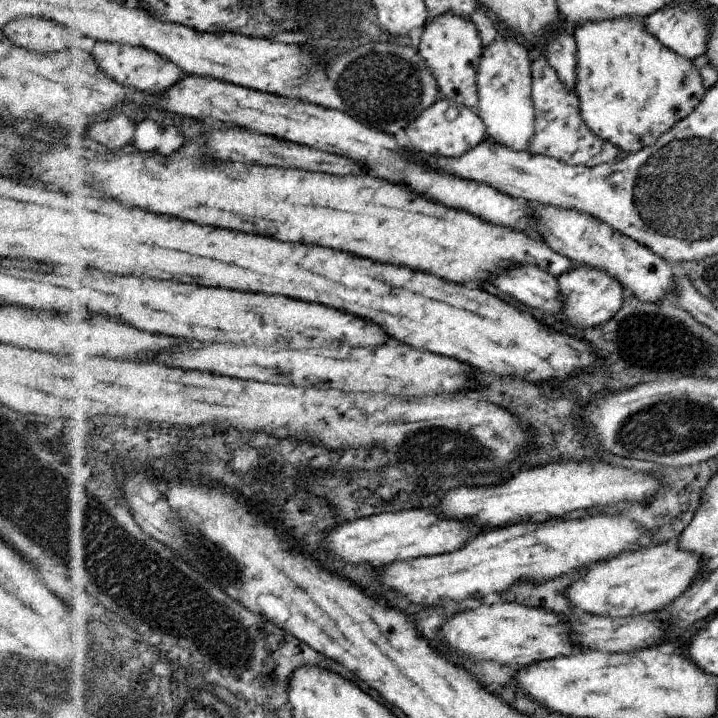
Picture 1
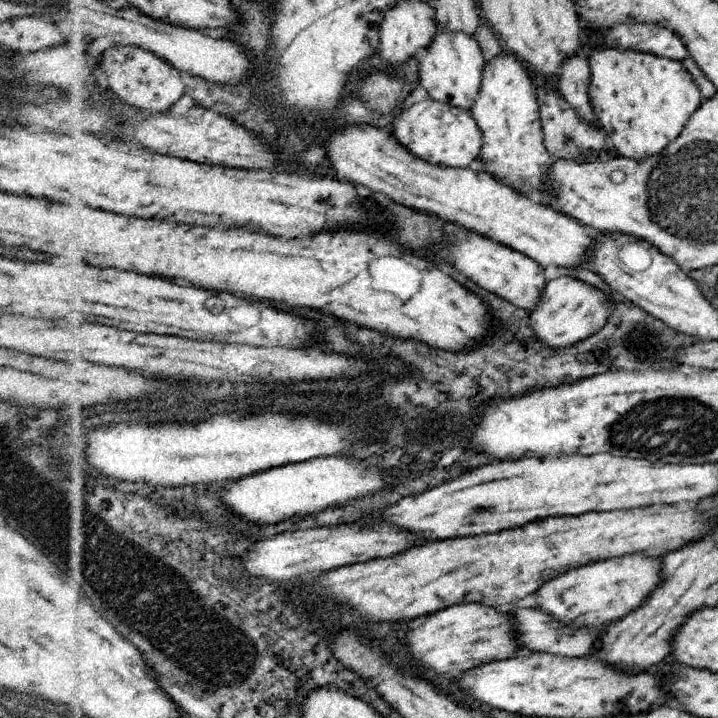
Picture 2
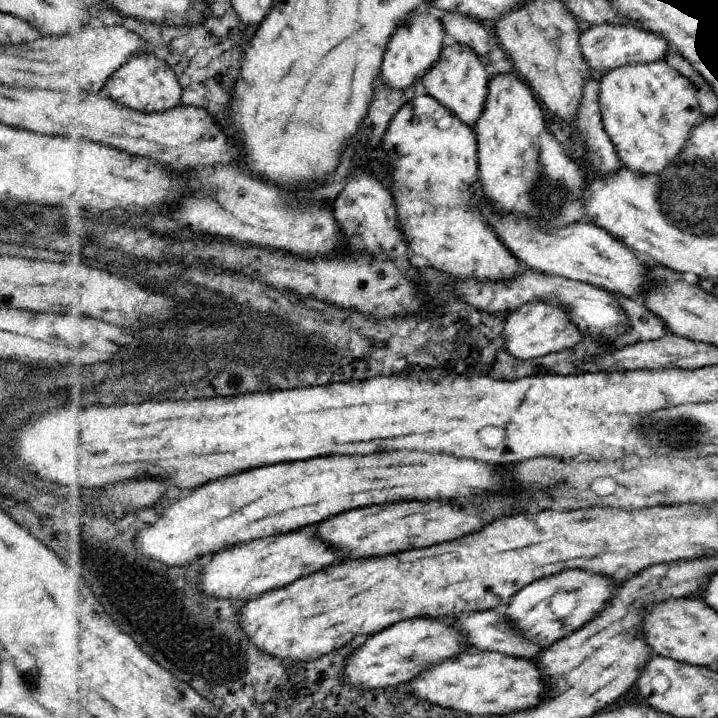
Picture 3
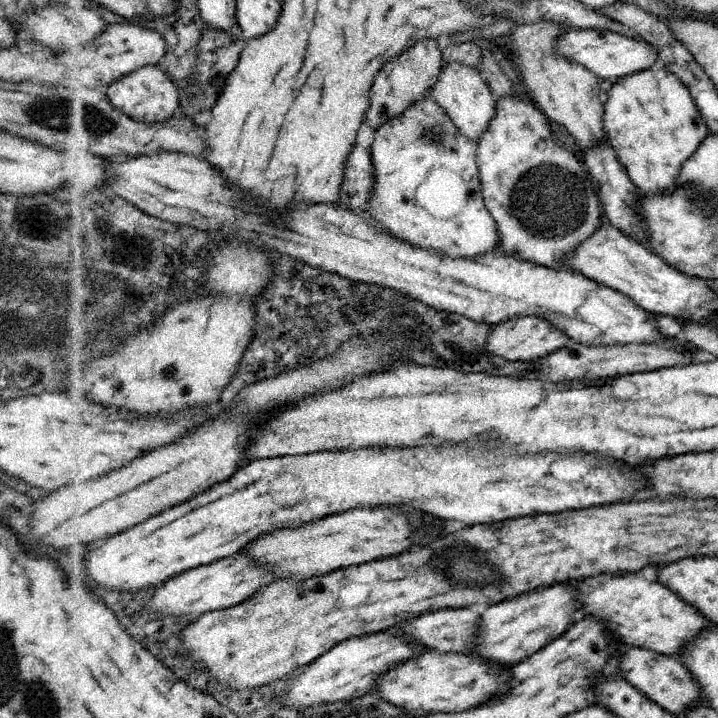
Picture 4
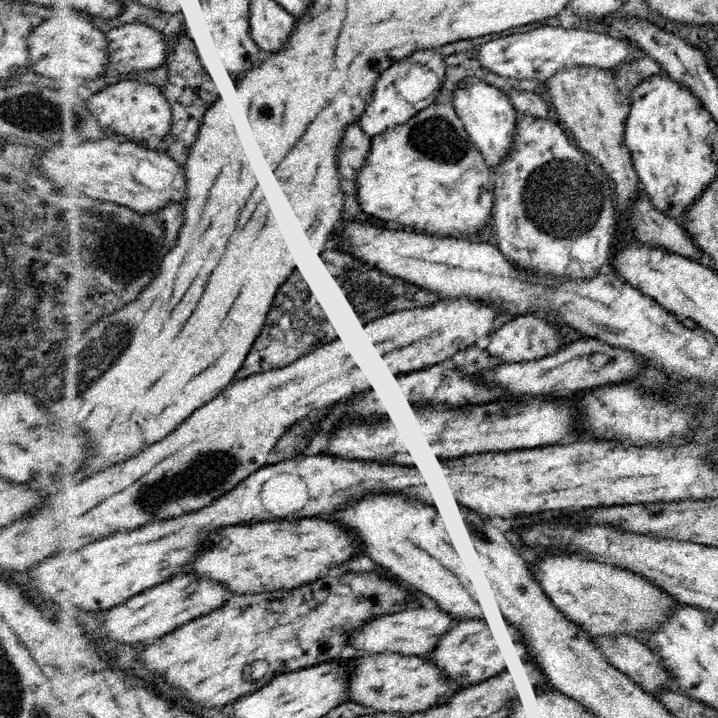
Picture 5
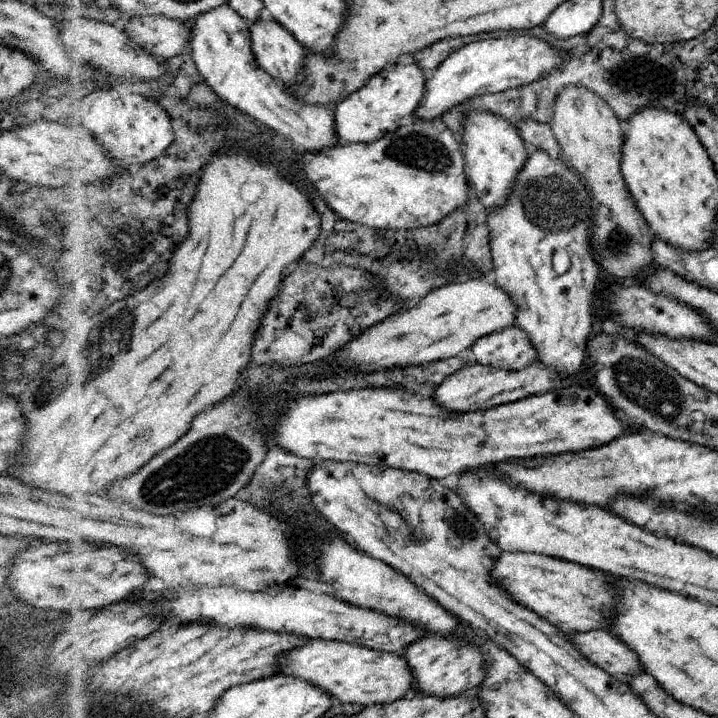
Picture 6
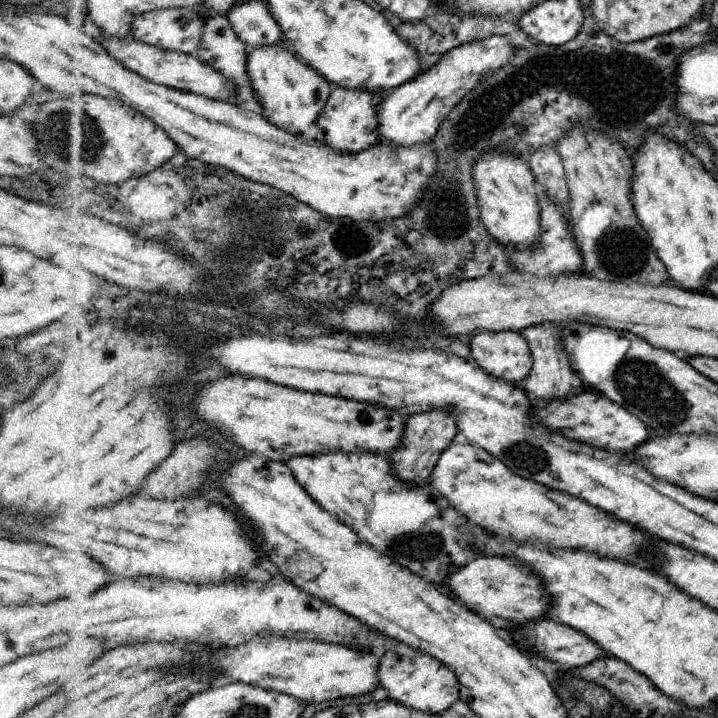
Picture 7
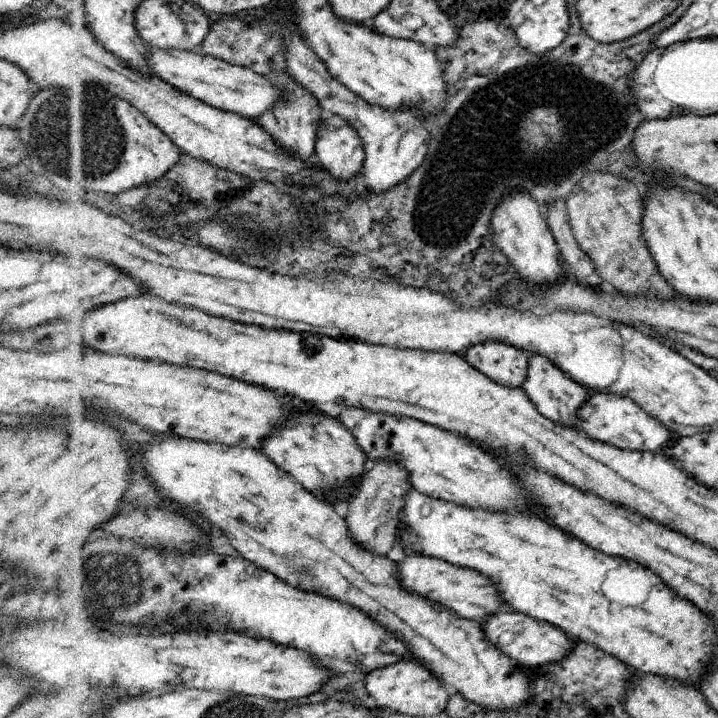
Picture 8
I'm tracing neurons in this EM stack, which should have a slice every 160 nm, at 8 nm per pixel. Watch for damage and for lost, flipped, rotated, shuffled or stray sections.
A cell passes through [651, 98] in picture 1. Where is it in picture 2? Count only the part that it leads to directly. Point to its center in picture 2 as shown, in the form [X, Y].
[642, 101]

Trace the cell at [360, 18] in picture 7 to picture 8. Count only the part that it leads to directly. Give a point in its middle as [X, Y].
[391, 73]

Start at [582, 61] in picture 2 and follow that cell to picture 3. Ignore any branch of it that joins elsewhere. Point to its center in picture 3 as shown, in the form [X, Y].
[604, 158]

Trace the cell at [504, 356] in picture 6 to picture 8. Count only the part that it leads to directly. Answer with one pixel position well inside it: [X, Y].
[503, 364]

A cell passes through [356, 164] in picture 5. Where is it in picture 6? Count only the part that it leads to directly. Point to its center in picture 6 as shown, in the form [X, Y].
[223, 45]

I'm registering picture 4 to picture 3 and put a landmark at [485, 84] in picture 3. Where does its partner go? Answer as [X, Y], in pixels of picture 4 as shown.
[485, 84]

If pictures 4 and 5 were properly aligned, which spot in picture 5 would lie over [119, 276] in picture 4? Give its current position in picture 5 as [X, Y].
[118, 277]

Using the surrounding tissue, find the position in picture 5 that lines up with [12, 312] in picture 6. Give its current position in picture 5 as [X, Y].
[11, 313]

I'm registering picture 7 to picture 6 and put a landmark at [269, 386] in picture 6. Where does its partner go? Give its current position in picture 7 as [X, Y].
[269, 386]

